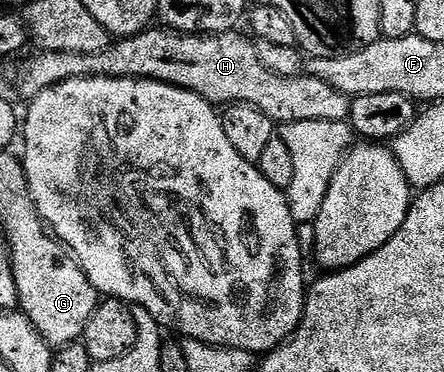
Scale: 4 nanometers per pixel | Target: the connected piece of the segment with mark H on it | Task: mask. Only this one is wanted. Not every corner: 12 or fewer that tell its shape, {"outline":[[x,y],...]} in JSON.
{"outline":[[146,29],[94,55],[37,53],[17,91],[154,79],[277,125],[345,123],[350,96],[273,74],[231,30]]}

